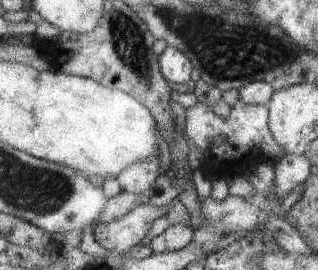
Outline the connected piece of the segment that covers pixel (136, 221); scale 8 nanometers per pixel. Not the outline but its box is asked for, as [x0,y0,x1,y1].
[92,199,181,253]

